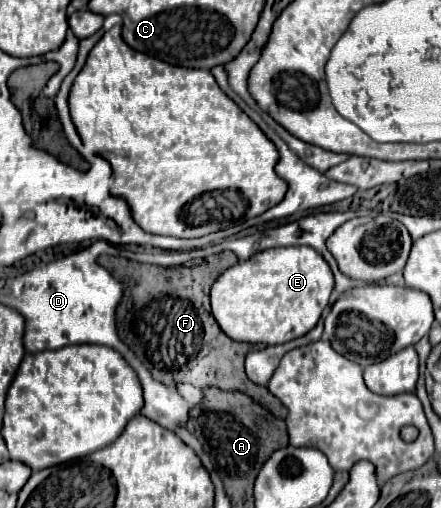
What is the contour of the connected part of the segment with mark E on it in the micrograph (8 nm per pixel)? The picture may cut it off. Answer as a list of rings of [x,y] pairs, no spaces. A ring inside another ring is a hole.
[[[277,247],[255,253],[251,259],[241,261],[227,271],[223,271],[217,281],[211,285],[211,313],[217,325],[227,337],[243,343],[261,343],[261,345],[279,345],[291,339],[297,339],[309,333],[333,291],[333,275],[327,261],[311,247]]]

